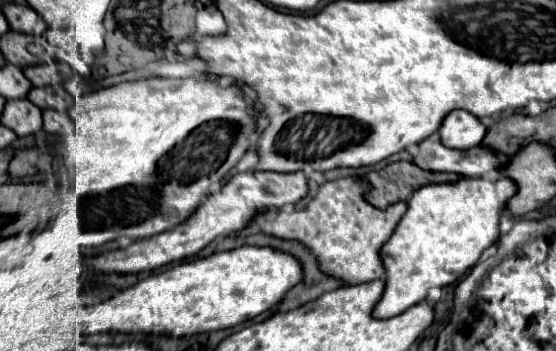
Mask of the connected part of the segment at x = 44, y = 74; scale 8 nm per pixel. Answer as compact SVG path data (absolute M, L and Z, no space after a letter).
M55 62L37 64L37 66L27 66L27 68L23 70L23 74L27 76L27 80L31 80L33 86L51 86L51 84L63 82L63 76L61 76L59 66L57 66Z

